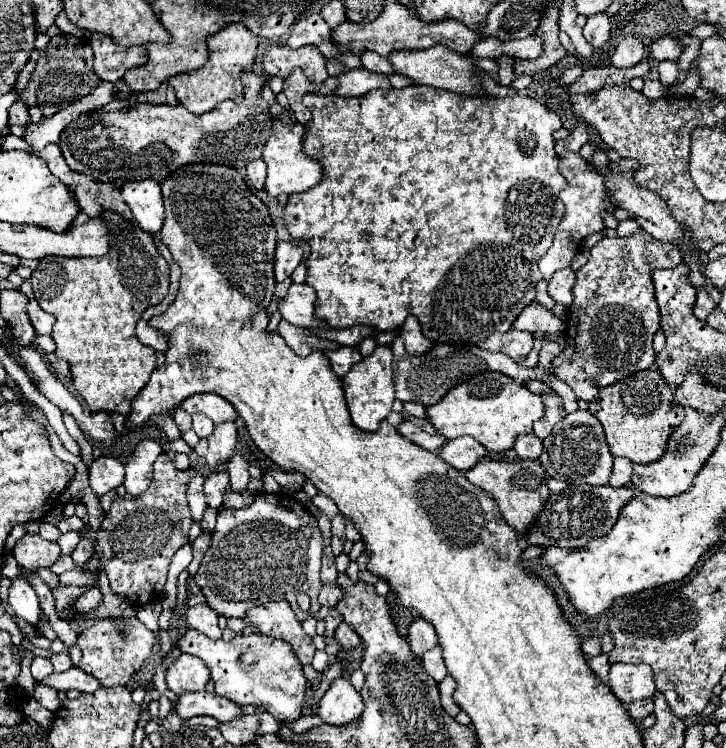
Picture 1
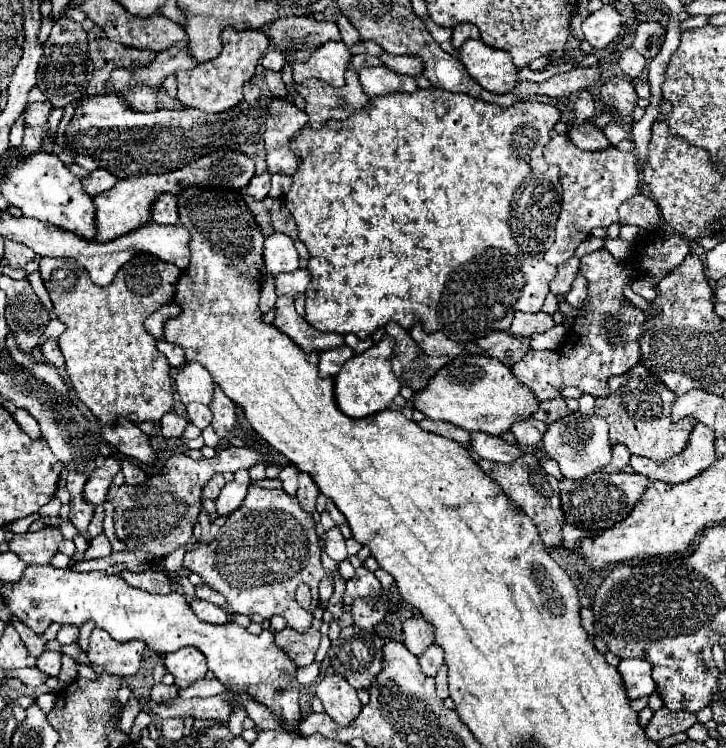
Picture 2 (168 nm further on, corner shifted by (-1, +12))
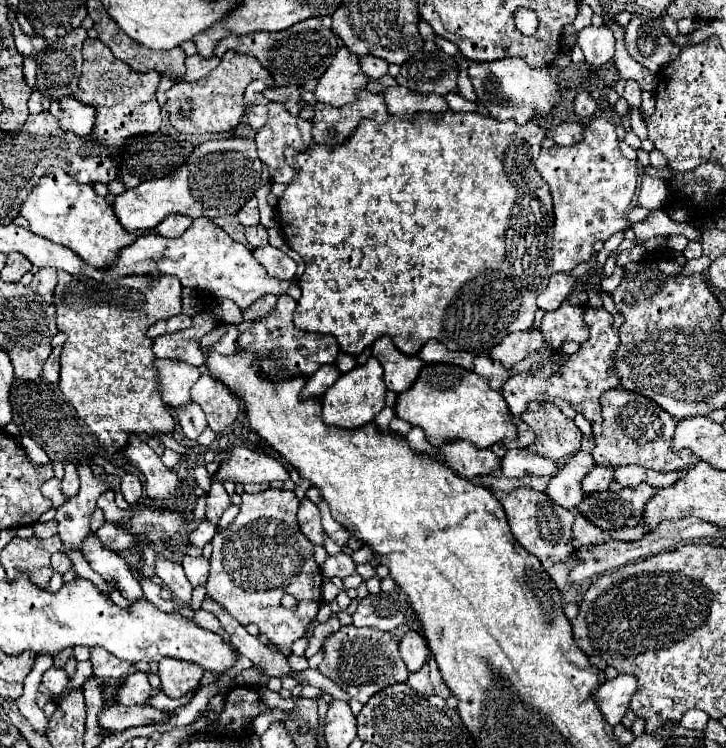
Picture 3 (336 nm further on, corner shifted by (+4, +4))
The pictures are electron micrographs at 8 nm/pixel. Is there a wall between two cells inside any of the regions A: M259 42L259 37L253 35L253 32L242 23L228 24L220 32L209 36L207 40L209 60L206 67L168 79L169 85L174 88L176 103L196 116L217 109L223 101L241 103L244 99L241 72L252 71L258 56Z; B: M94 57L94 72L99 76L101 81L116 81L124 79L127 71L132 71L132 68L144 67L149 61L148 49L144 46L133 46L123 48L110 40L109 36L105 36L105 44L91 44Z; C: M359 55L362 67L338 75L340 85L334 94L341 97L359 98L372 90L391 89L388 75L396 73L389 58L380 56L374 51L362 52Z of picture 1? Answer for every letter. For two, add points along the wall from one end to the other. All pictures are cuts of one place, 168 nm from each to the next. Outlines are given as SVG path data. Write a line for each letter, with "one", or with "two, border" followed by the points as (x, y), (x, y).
A: one
B: one
C: two, border (361, 67), (374, 72), (387, 75)

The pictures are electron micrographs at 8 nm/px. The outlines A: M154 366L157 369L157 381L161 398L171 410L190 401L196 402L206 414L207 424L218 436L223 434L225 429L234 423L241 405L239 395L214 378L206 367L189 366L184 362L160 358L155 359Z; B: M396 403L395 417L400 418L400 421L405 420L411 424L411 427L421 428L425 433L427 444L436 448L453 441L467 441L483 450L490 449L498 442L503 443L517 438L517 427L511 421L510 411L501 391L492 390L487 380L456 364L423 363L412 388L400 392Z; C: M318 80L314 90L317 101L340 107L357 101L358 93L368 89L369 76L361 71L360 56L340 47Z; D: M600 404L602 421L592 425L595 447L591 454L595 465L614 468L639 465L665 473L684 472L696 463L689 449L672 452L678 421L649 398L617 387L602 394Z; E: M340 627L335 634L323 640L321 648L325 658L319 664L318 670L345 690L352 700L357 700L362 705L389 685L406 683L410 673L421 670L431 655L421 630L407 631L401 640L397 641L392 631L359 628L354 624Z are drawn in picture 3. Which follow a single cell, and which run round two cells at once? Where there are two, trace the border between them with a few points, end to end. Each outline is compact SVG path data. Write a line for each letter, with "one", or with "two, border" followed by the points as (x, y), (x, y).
A: two, border (200, 367), (199, 376), (190, 387), (189, 395), (191, 400)
B: one
C: one
D: one
E: two, border (398, 641), (399, 655), (409, 673)

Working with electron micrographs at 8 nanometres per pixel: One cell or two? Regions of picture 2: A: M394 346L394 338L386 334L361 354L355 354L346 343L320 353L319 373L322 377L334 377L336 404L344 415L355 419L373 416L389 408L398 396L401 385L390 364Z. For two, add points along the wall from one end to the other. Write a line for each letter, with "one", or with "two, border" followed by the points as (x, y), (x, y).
A: two, border (355, 354), (341, 366), (334, 377)

